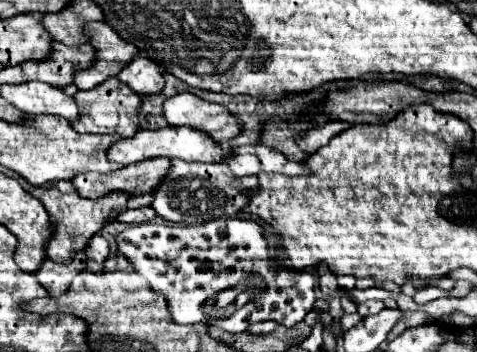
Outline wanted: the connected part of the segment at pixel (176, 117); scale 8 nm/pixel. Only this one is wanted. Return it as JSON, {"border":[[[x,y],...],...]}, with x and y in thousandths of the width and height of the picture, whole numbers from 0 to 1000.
{"border":[[[396,261],[354,273],[342,295],[342,335],[354,358],[413,364],[451,403],[476,403],[505,375],[505,352],[468,301]]]}

